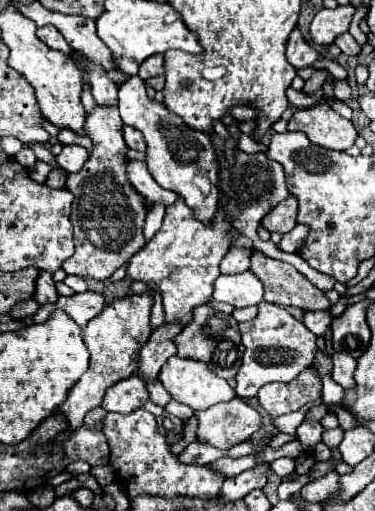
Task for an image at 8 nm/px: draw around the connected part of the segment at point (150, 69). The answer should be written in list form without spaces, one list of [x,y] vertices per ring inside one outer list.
[[[152,55],[150,59],[146,59],[138,71],[138,75],[142,79],[148,79],[148,77],[156,77],[156,75],[162,75],[164,73],[164,59],[162,55]]]

